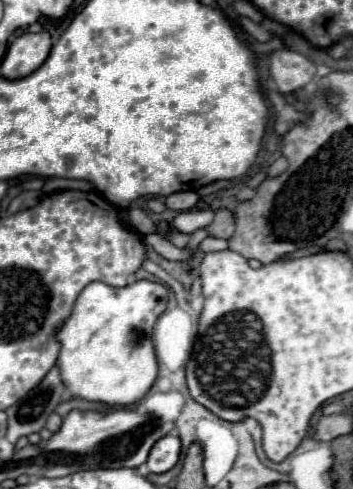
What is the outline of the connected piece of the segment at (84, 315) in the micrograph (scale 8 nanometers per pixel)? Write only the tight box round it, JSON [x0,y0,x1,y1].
[56,280,168,406]

